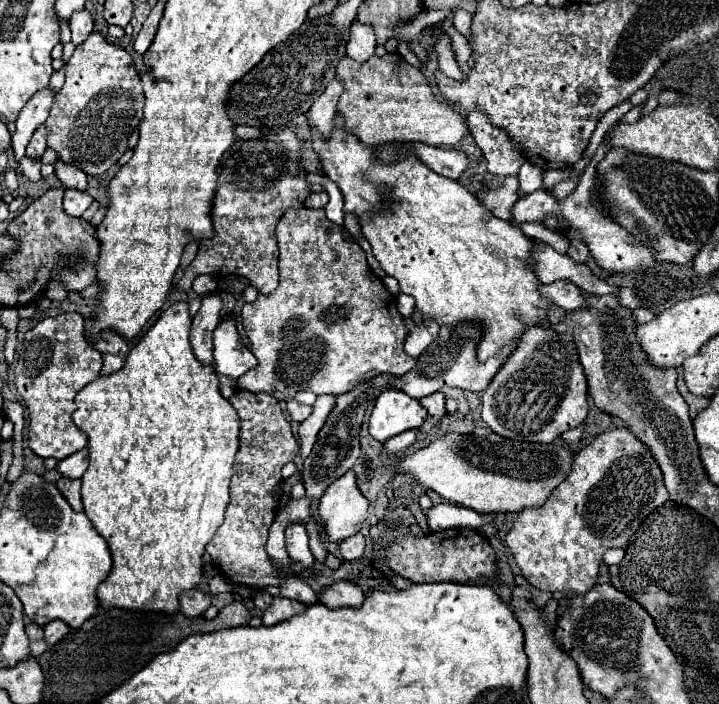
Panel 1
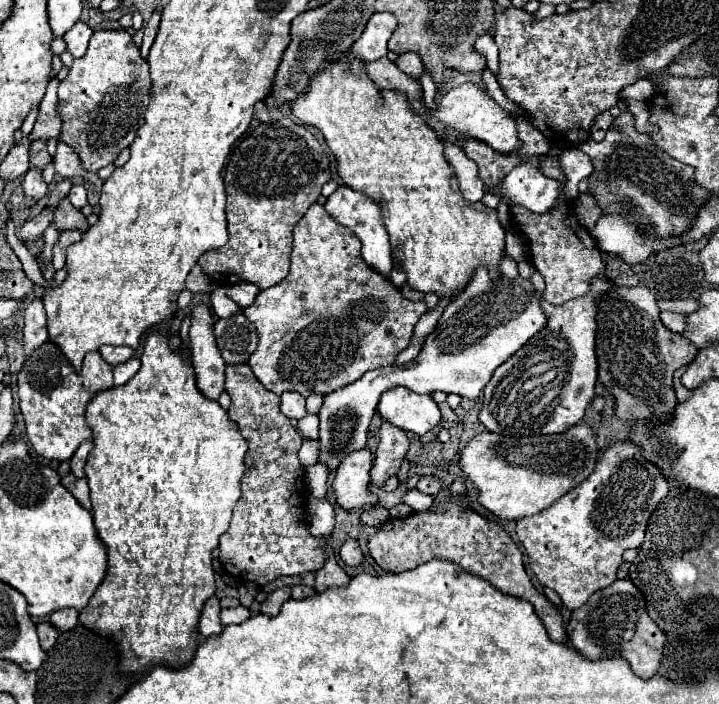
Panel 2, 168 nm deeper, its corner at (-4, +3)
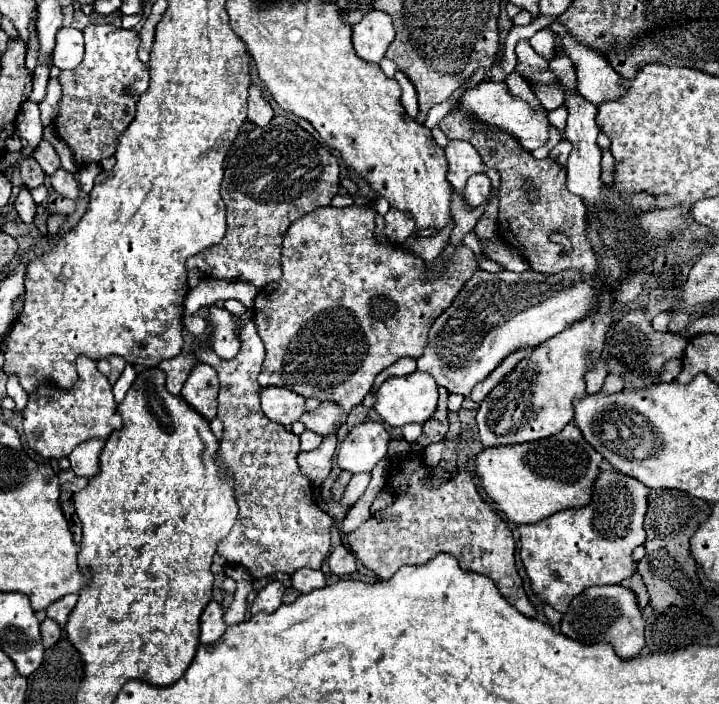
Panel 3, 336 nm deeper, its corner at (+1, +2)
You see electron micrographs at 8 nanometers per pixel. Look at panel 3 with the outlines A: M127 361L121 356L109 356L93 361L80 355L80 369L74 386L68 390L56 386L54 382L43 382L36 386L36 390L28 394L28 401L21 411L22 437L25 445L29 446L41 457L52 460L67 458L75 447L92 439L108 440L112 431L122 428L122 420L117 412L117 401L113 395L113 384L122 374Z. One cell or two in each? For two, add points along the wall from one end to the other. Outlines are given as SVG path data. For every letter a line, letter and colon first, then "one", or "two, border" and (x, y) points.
A: two, border (95, 361), (96, 367), (112, 384)

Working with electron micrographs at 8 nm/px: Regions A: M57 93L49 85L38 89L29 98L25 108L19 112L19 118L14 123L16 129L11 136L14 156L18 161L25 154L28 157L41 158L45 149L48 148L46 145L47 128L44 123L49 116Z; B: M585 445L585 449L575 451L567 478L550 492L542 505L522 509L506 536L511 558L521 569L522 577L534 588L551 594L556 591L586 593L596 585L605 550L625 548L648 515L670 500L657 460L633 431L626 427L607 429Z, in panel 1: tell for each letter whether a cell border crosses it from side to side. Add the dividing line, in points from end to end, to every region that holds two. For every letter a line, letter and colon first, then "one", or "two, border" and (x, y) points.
A: two, border (44, 124), (41, 124), (30, 136), (25, 146), (26, 153)
B: one

